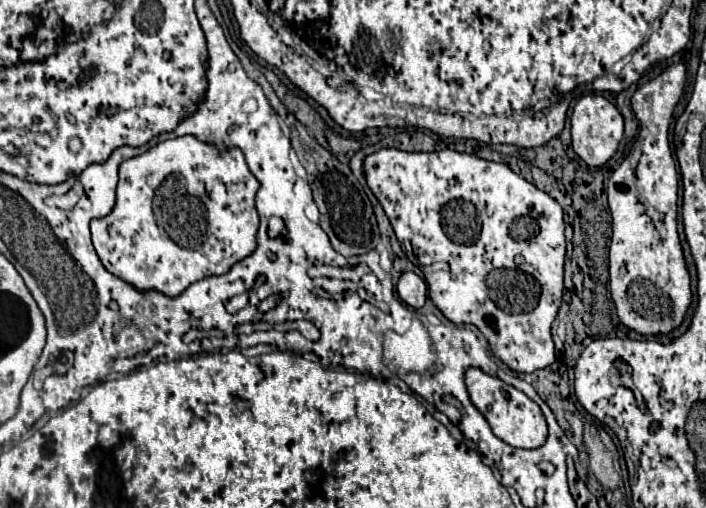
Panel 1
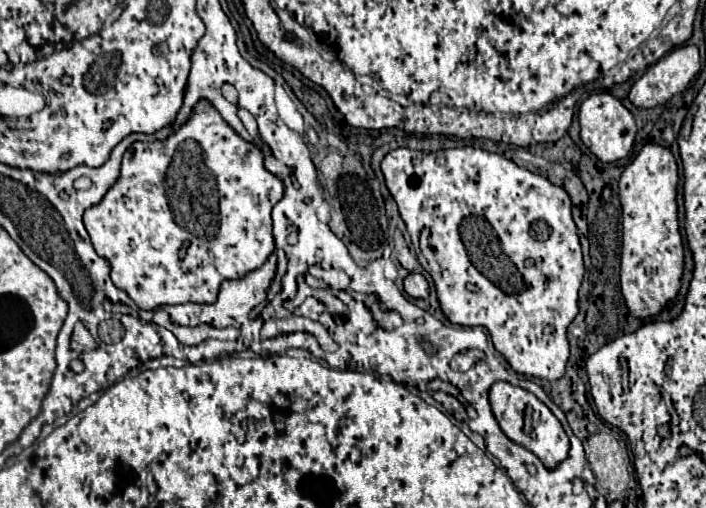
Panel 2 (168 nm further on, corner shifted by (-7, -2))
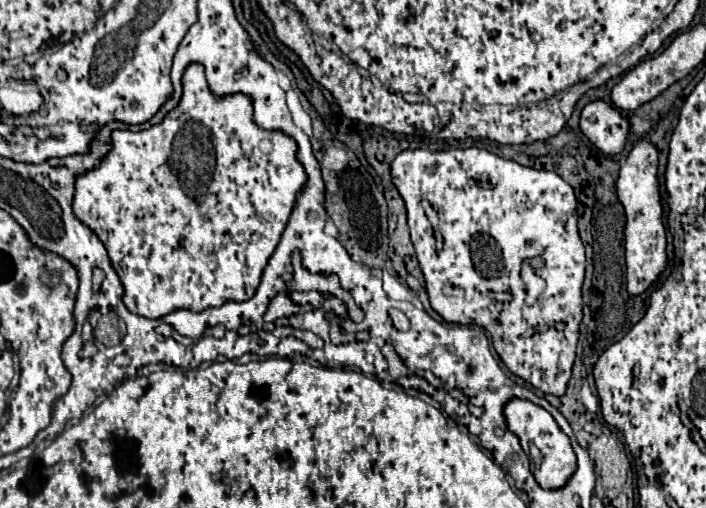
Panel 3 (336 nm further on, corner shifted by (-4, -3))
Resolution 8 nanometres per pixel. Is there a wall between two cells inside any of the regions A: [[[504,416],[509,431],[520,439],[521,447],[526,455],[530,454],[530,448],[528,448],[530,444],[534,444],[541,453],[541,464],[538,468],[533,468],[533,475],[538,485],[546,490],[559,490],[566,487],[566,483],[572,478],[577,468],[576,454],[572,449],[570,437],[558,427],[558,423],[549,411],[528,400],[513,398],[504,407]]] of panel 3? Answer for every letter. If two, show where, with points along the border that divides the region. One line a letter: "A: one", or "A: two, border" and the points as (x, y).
A: one

